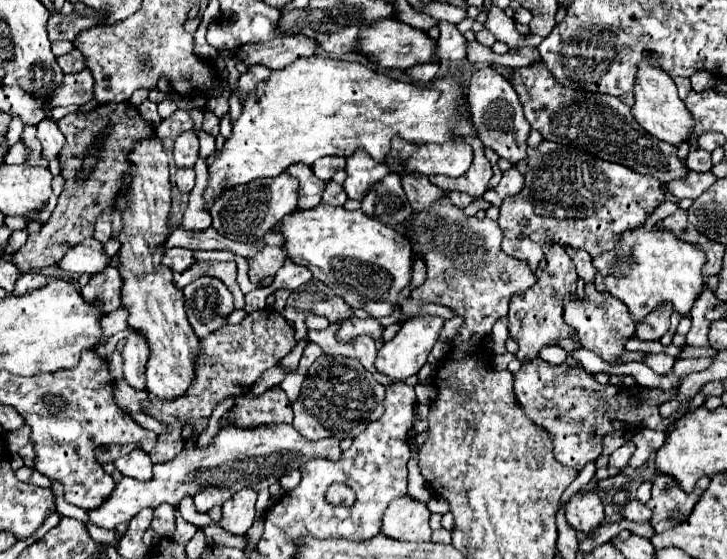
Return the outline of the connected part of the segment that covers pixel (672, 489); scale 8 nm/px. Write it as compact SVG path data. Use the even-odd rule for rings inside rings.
M657 474L657 478L653 480L651 500L647 502L647 506L653 510L651 526L655 528L655 532L663 532L685 522L709 482L711 480L707 476L701 478L697 482L697 488L687 494L685 490L681 490L681 486L677 486L675 478L669 478L669 474Z

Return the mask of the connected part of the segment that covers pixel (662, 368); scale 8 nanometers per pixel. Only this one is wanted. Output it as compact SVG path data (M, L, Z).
M645 353L644 362L654 372L657 372L658 374L665 374L673 367L675 358L665 353Z

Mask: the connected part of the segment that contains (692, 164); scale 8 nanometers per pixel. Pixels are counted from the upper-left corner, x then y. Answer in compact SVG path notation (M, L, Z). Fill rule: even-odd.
M697 148L693 152L689 152L687 156L687 166L689 170L693 172L709 172L711 170L711 152L703 150L703 148Z

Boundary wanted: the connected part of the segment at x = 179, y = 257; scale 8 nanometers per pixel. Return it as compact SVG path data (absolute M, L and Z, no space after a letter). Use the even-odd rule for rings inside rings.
M169 248L169 250L163 254L163 264L169 266L173 272L183 272L183 270L187 270L193 262L195 262L193 252L187 250L187 248Z

